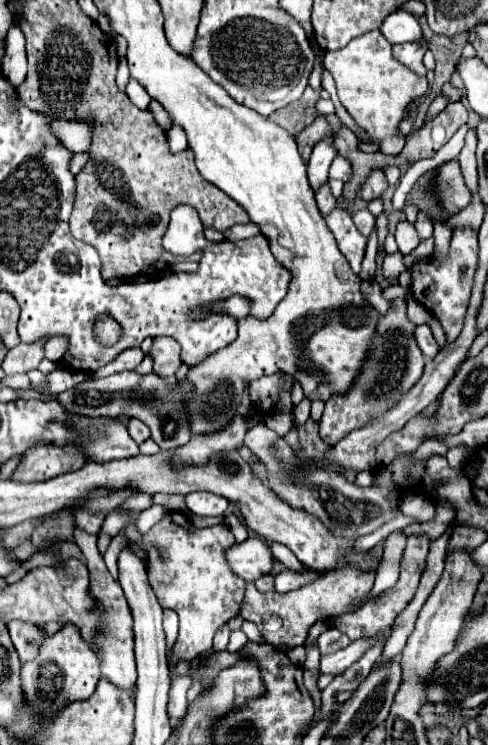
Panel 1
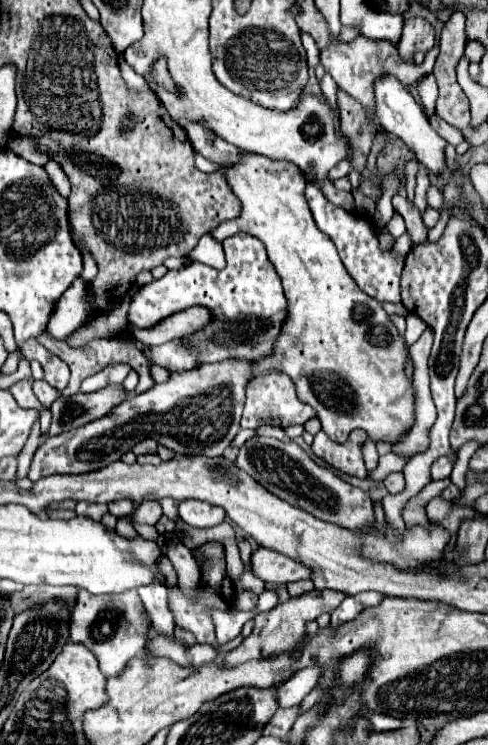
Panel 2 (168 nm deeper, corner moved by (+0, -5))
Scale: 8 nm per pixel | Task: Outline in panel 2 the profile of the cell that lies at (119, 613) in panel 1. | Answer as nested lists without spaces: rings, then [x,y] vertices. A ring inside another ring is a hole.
[[[78,590],[78,602],[72,612],[70,640],[84,644],[98,656],[100,670],[106,678],[120,674],[126,662],[134,656],[142,656],[152,630],[152,620],[136,590],[128,594],[116,594],[112,598],[92,598],[86,590]]]

